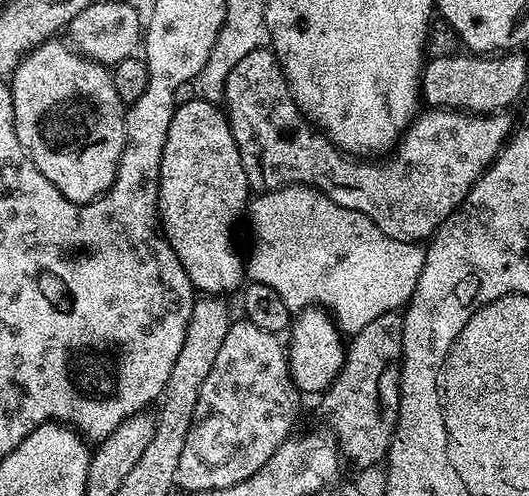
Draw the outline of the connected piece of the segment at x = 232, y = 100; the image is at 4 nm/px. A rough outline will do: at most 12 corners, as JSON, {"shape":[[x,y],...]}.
{"shape":[[267,48],[222,97],[252,191],[310,184],[385,236],[430,239],[513,133],[427,108],[393,153],[279,127]]}

